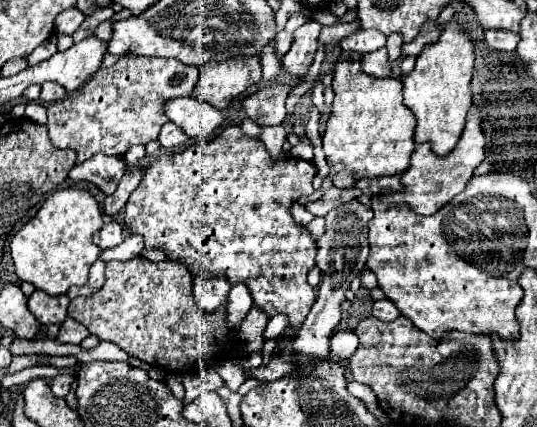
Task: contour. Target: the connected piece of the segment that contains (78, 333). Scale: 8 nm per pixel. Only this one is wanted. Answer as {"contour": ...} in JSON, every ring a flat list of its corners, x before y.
{"contour":[[66,317,66,321,60,325,60,331,58,331,58,337,56,341,60,343,74,343,78,345,82,339,86,339,90,333,84,325,80,325,76,319,72,317]]}

